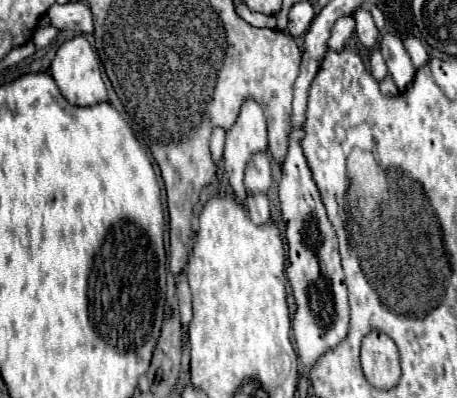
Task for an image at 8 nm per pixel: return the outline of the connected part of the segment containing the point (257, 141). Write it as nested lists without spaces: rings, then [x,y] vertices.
[[[247,100],[241,106],[239,118],[225,138],[225,174],[235,192],[235,198],[245,204],[247,192],[243,186],[243,172],[249,158],[267,150],[267,126],[261,106],[255,100]]]

